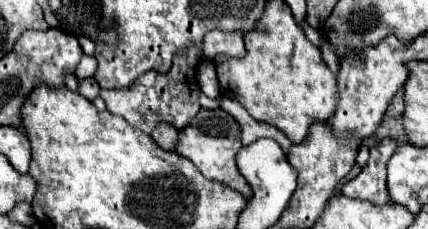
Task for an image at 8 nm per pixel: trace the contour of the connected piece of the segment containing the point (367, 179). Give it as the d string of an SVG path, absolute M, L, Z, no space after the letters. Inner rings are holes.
M384 138L378 146L372 146L368 164L354 180L342 186L342 194L372 204L392 204L386 188L386 164L396 152L396 146L398 142L394 138Z

